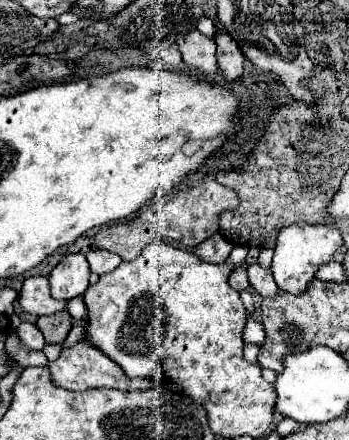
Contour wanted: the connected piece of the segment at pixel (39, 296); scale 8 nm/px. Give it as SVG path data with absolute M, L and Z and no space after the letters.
M34 275L24 281L20 291L20 305L24 311L34 315L52 315L56 311L66 309L64 301L56 301L50 297L48 277L42 275Z

